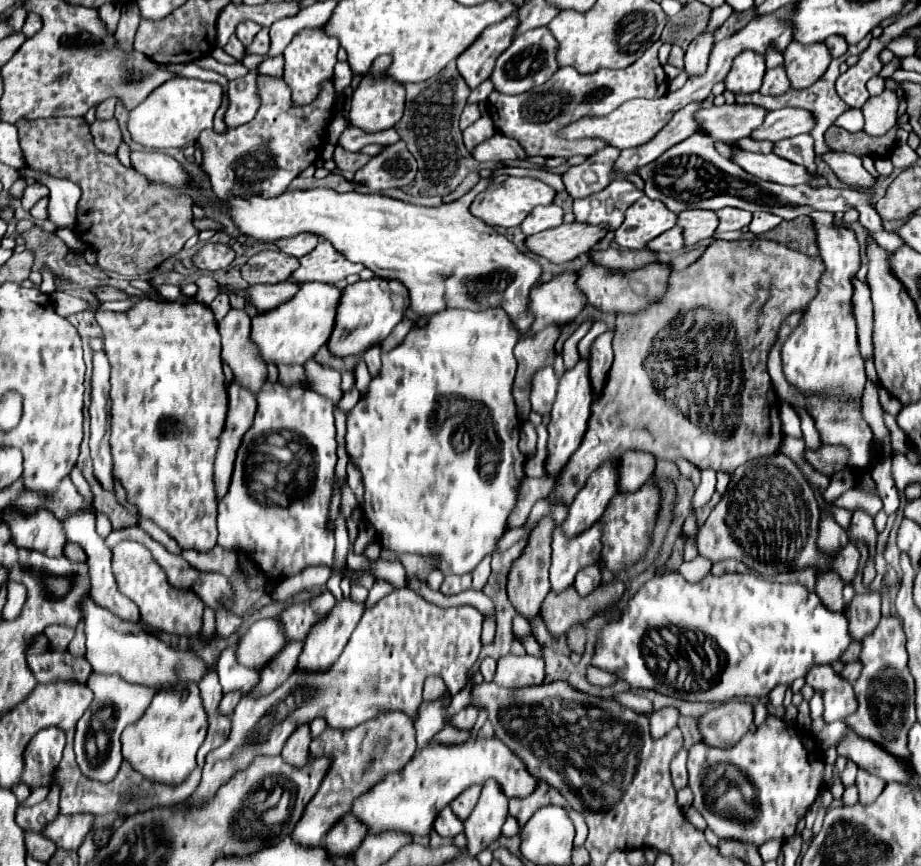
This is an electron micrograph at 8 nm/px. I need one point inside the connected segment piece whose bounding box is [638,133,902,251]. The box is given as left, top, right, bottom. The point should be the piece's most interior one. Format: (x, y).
(692, 175)

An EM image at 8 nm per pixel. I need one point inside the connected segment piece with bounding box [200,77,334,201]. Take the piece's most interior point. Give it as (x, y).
(260, 158)

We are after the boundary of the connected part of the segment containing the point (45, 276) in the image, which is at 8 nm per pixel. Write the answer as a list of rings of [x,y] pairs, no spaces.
[[[44,267],[42,269],[42,282],[39,286],[39,290],[43,294],[50,295],[52,292],[56,290],[55,283],[54,283],[54,277],[51,273],[51,271]]]

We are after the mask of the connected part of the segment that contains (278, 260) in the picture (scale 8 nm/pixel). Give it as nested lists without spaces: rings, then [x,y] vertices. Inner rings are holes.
[[[260,251],[242,267],[242,277],[250,283],[280,283],[286,281],[298,267],[298,259],[282,251]]]

